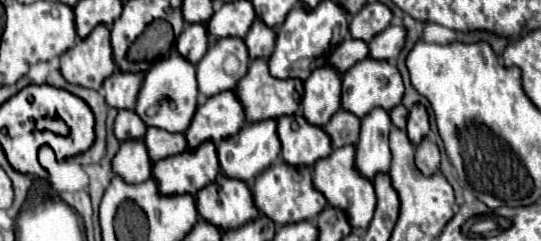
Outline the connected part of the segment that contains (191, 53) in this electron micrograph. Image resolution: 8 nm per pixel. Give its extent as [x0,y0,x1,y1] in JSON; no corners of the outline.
[177,23,209,63]

